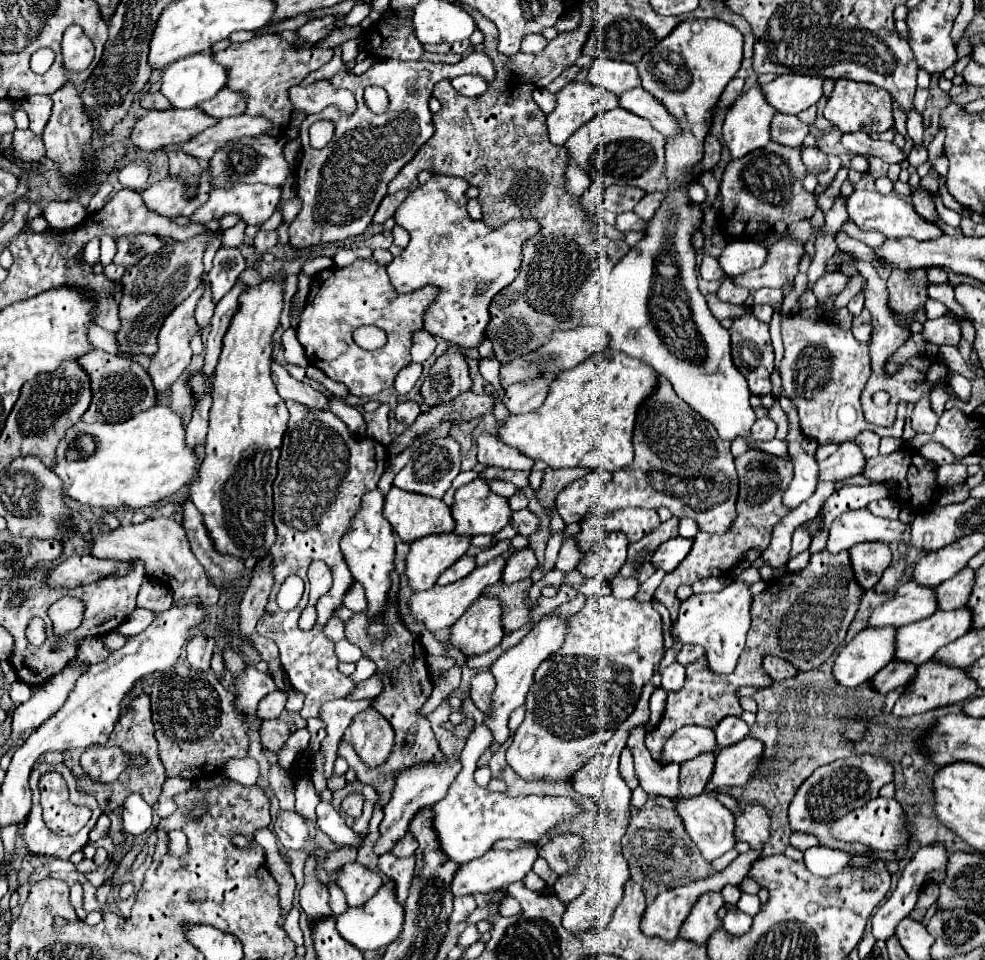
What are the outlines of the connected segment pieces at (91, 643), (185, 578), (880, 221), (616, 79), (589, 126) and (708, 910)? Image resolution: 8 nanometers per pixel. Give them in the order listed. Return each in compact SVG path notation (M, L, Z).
M94 636L90 640L84 640L78 648L78 654L76 658L80 660L88 660L88 664L96 664L96 662L102 662L110 656L110 650L104 646L102 638L100 636Z
M148 518L142 524L120 526L118 530L96 534L92 554L96 558L110 558L122 562L142 560L146 576L168 586L176 602L186 598L200 598L202 604L214 606L220 598L220 588L216 584L210 584L206 570L202 568L202 564L198 564L196 556L190 550L190 542L186 540L186 530L172 518L156 518L156 520Z
M855 190L847 200L847 211L850 218L862 228L862 230L880 230L890 238L902 238L912 236L916 240L936 240L938 236L944 236L944 230L930 220L924 220L906 198L896 194L878 194L873 190Z
M594 58L588 70L588 82L616 94L622 94L630 88L638 88L642 84L638 80L636 64L626 64L616 60L598 60L598 58Z
M614 108L586 122L568 138L566 148L570 156L580 164L580 168L586 170L592 180L600 180L604 186L628 184L646 192L664 192L670 186L664 172L666 138L656 132L648 120L642 120L624 108Z
M706 892L706 896L698 896L686 924L680 928L680 936L686 940L694 940L698 944L706 944L710 934L722 926L716 918L718 908L724 904L720 892Z

